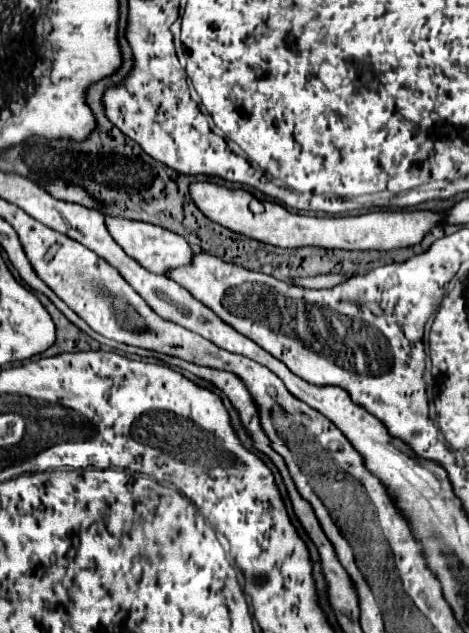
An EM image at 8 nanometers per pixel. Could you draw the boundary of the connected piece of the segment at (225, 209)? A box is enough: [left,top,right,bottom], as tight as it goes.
[190,181,442,251]

